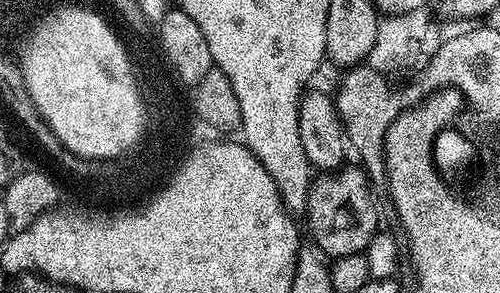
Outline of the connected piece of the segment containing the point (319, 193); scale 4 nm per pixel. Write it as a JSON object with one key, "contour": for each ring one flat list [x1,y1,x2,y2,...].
{"contour":[[342,167,336,172,318,175,309,188,307,217,313,227,316,243,325,251,326,257,336,258,364,253,374,235,379,231,377,208,373,205,374,189,360,167]]}

